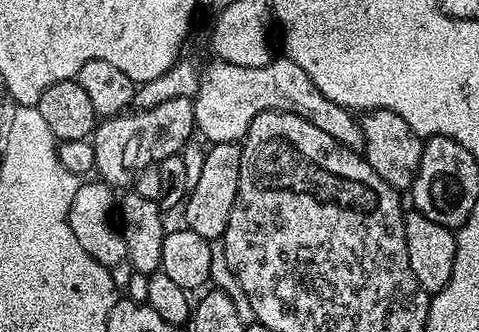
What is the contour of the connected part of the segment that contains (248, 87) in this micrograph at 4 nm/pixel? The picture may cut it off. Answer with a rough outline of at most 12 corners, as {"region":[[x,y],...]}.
{"region":[[287,57],[203,68],[198,131],[243,140],[263,111],[294,113],[363,152],[360,119]]}

